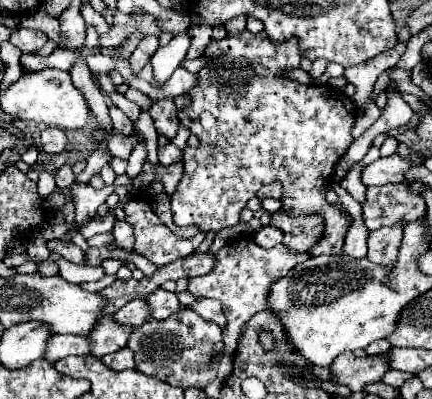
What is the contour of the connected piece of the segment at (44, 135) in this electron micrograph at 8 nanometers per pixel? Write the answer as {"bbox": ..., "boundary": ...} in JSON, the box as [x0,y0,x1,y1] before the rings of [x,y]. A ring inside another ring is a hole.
{"bbox":[41,127,67,155],"boundary":[[[47,127],[41,131],[41,147],[45,153],[49,153],[49,155],[61,153],[65,149],[65,145],[67,145],[67,137],[65,137],[63,129]]]}

